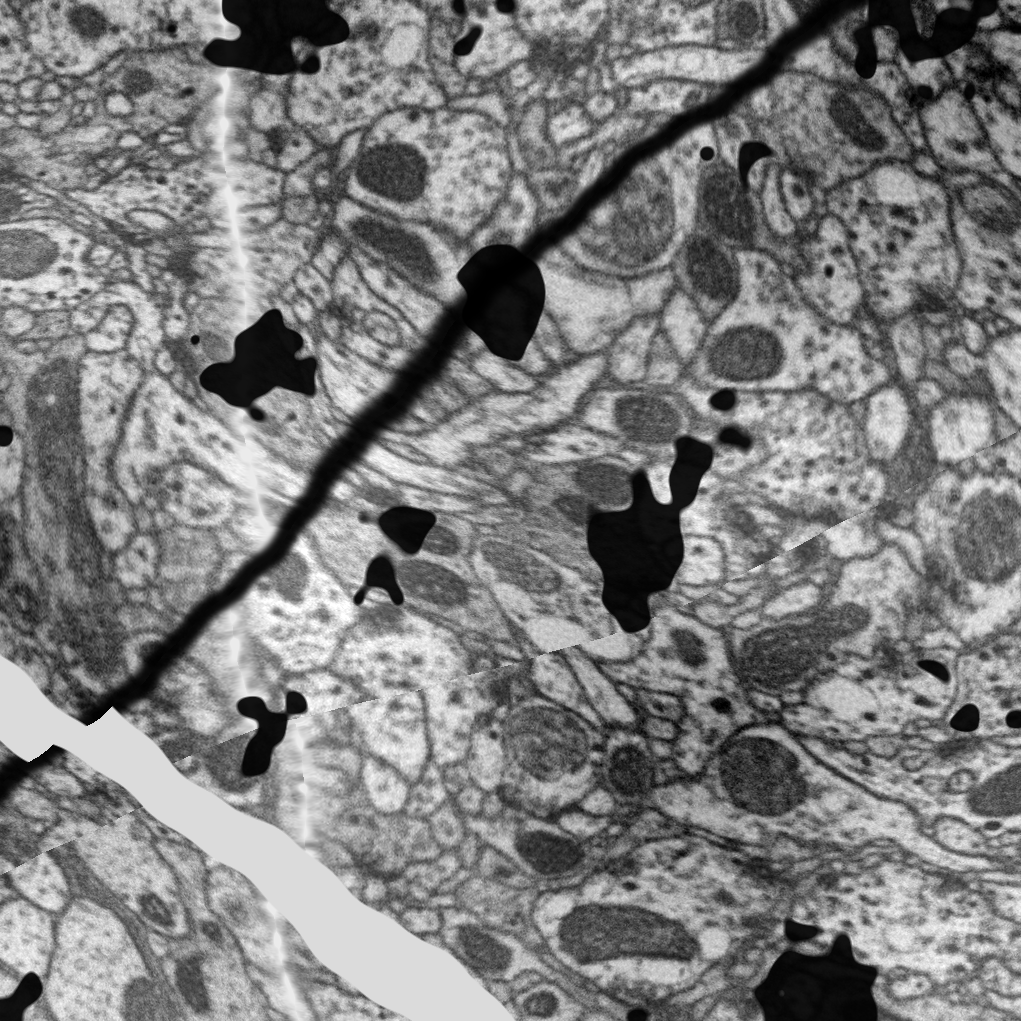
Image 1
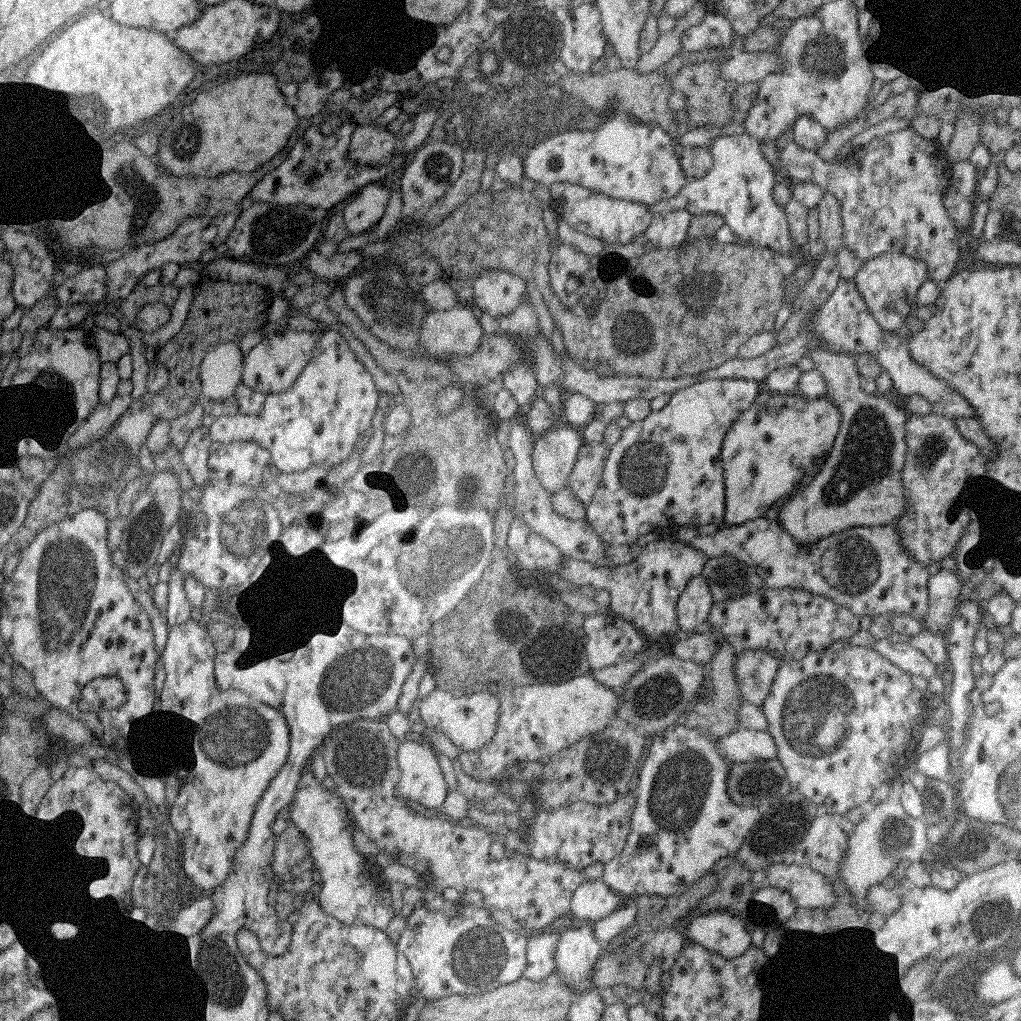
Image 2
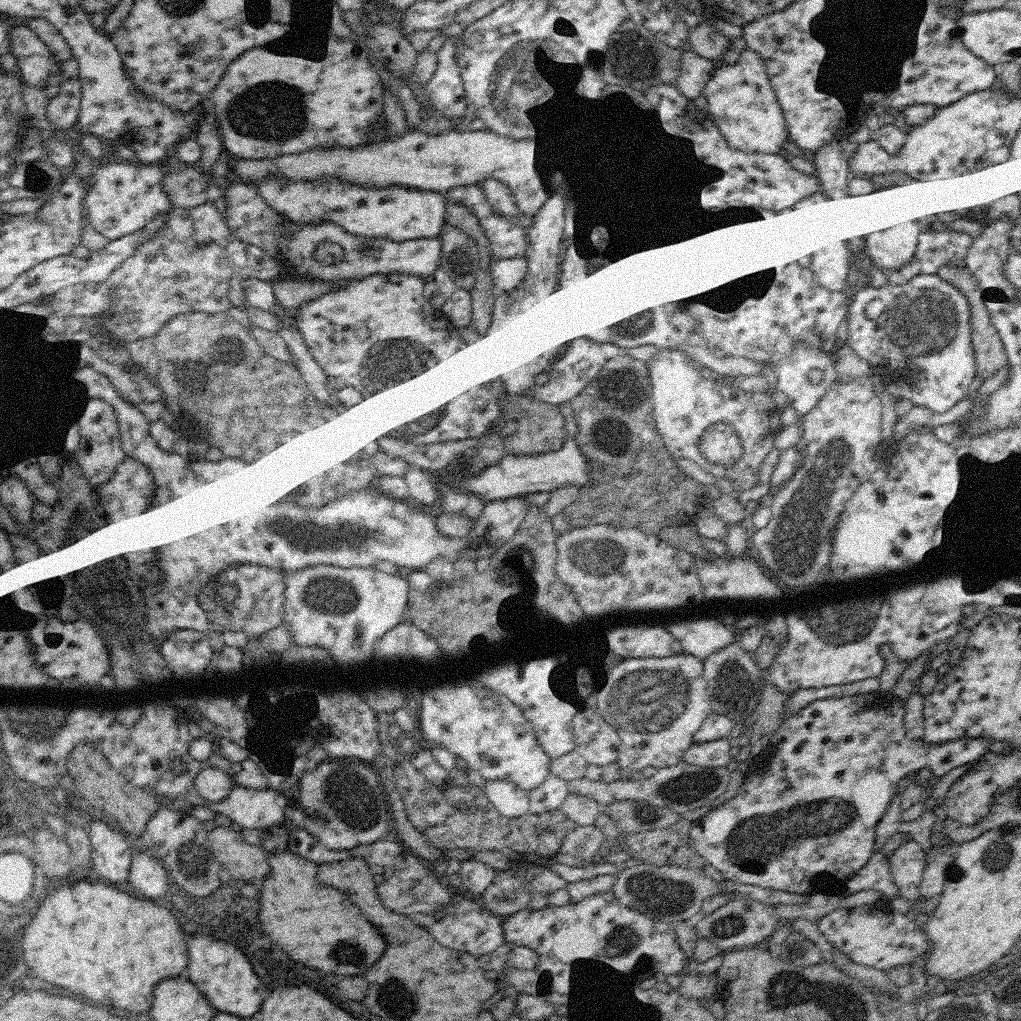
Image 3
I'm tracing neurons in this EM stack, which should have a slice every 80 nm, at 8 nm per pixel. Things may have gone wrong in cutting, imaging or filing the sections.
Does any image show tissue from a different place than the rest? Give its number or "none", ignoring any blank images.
none

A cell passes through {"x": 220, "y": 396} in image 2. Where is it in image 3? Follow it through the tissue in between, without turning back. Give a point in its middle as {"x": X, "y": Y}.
{"x": 508, "y": 800}

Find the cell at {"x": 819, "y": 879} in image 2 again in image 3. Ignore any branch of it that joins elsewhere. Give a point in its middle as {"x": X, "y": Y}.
{"x": 696, "y": 71}

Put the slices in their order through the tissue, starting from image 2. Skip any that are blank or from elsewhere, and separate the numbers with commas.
2, 1, 3

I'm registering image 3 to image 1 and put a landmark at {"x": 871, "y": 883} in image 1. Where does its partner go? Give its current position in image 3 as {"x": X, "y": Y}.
{"x": 979, "y": 656}

